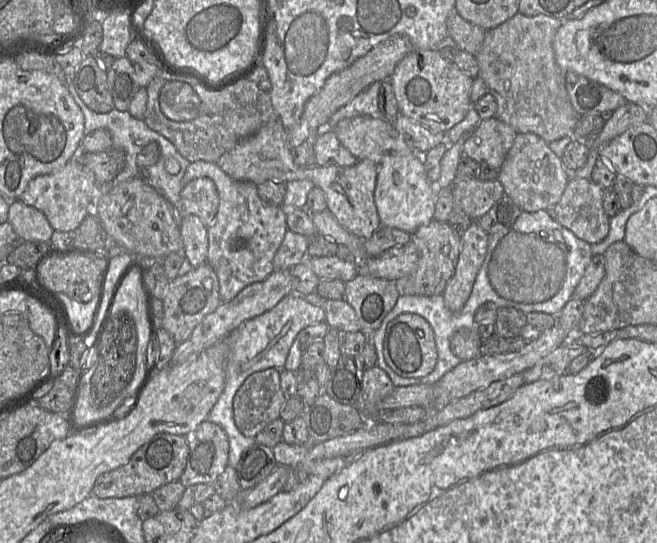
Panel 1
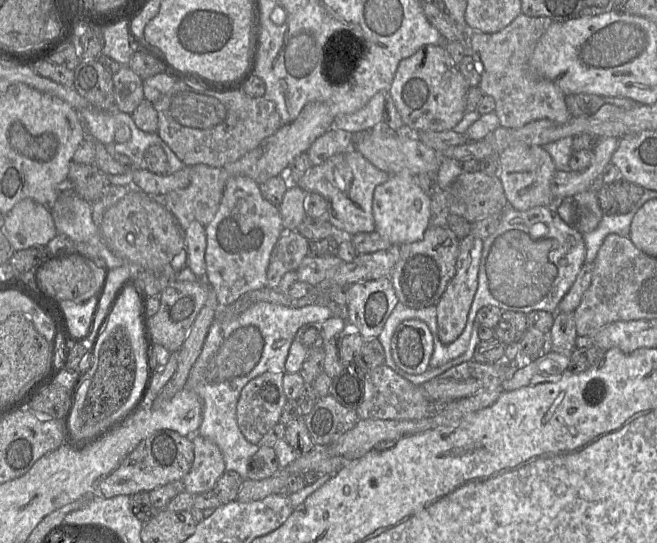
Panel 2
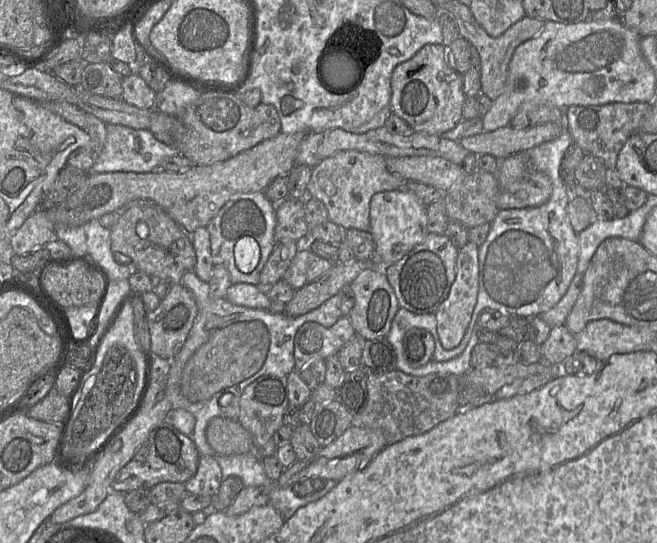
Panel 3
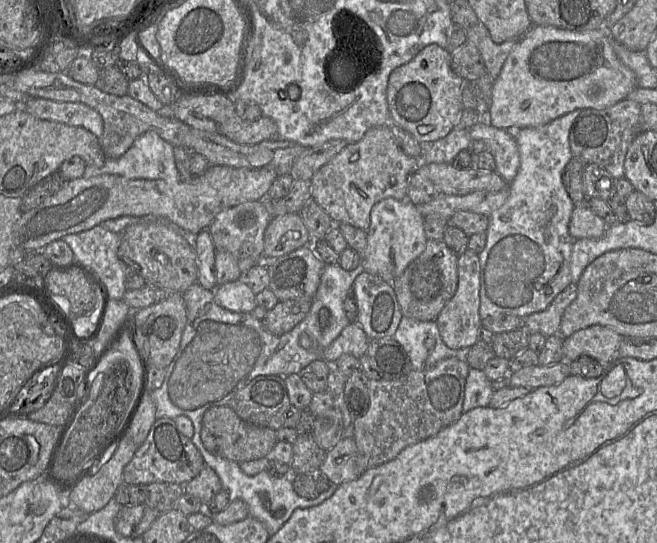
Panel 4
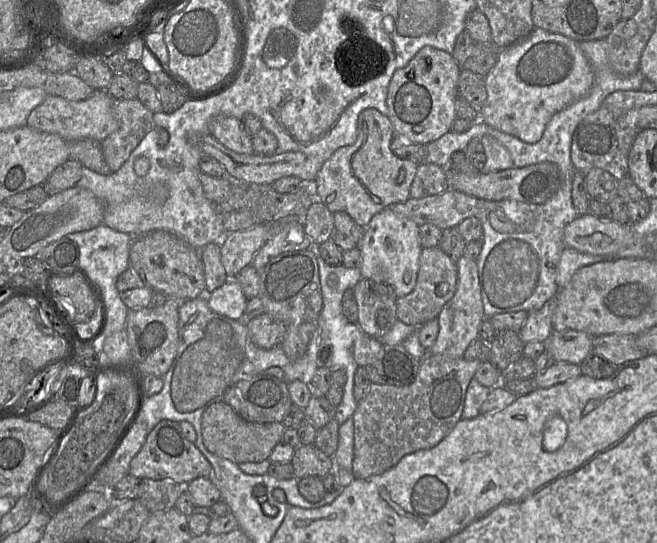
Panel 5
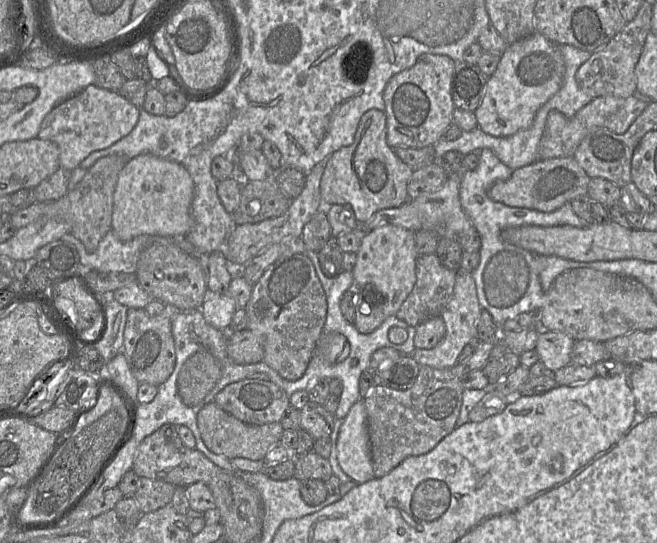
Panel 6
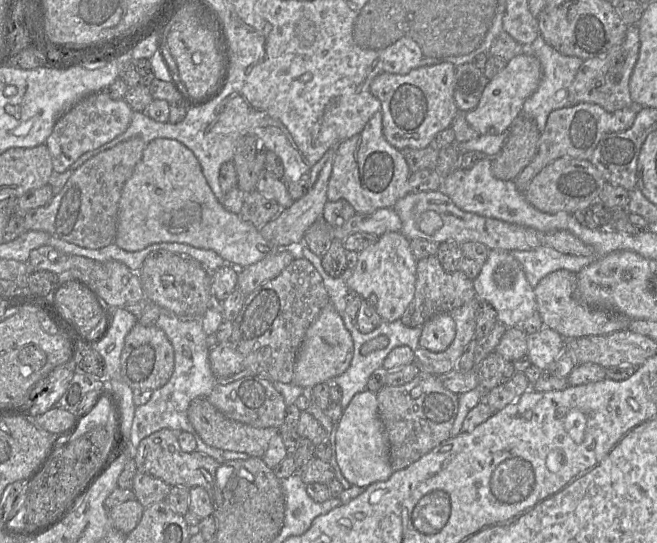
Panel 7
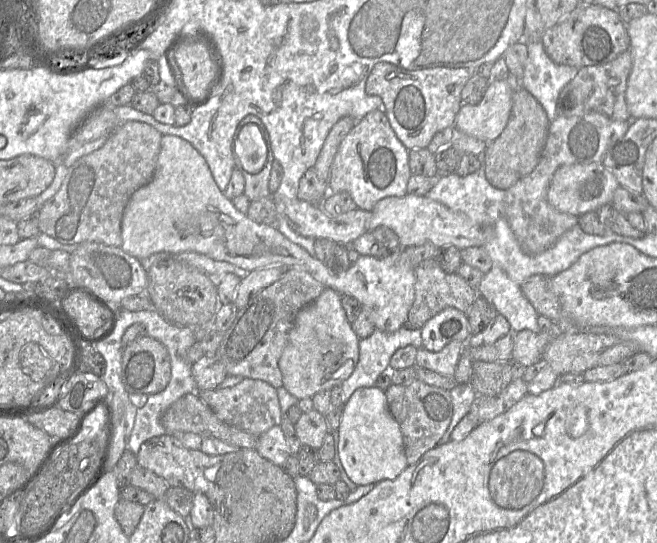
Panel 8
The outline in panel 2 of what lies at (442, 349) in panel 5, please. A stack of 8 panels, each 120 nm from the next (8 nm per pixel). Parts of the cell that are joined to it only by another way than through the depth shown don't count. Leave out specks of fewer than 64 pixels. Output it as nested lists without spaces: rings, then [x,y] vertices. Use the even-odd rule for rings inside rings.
[[[468,234],[459,244],[456,260],[456,272],[441,295],[437,308],[437,333],[443,344],[455,341],[463,332],[471,304],[478,286],[478,270],[482,255],[483,240],[473,234]]]

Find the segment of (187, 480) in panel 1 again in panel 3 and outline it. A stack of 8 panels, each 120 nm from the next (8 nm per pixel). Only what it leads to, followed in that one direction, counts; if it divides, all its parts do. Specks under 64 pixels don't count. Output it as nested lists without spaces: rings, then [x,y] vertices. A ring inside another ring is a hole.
[[[201,456],[197,472],[184,483],[187,494],[214,496],[222,481],[219,463],[212,456]]]

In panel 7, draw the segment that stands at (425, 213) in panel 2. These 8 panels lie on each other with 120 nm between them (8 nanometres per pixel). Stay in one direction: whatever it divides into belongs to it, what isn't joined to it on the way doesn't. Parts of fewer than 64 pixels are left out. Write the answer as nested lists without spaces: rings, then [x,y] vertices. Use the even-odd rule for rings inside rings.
[[[387,232],[380,236],[374,245],[359,252],[357,265],[349,271],[346,283],[350,291],[355,291],[375,307],[383,321],[393,322],[401,319],[414,298],[417,262],[411,251],[410,241],[400,232]]]

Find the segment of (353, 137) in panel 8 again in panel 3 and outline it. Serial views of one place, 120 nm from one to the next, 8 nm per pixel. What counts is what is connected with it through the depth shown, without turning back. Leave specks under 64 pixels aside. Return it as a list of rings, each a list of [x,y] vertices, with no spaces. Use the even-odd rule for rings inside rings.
[[[344,150],[321,160],[312,168],[307,185],[307,197],[321,201],[327,211],[328,220],[342,229],[370,230],[370,200],[375,193],[405,188],[406,181],[390,173],[386,158],[356,150]]]

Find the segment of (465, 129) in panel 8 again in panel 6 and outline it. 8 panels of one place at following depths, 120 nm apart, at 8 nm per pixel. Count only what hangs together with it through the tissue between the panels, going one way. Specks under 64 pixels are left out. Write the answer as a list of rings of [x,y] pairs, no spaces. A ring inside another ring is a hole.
[[[536,31],[508,45],[495,72],[488,77],[484,97],[474,111],[482,131],[495,137],[508,137],[532,124],[539,108],[563,83],[565,64],[556,45]]]

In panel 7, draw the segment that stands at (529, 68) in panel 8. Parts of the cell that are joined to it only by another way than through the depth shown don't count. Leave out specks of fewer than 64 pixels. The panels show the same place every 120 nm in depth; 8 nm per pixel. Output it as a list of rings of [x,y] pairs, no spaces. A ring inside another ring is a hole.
[[[541,36],[529,46],[527,50],[540,61],[542,76],[538,88],[527,98],[522,108],[522,117],[532,119],[540,133],[545,129],[549,114],[556,109],[567,107],[567,89],[572,84],[575,76],[583,63],[578,57],[565,56],[547,44]]]

